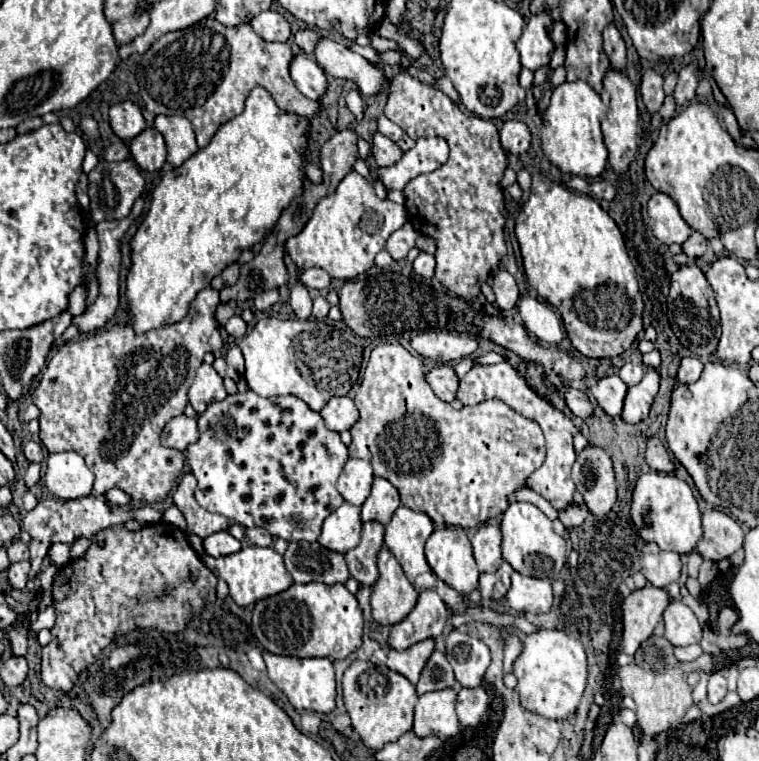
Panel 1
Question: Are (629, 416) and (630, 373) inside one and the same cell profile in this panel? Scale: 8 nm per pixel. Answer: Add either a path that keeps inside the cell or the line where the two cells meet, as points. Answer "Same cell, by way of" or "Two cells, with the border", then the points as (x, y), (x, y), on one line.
Two cells, with the border (628, 388), (634, 387), (635, 385), (637, 385), (637, 383), (640, 383), (643, 380), (643, 377), (646, 373), (645, 367)

